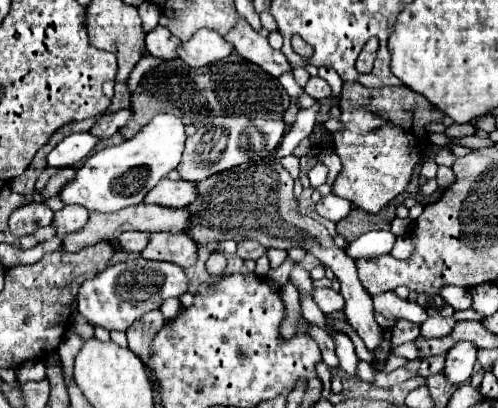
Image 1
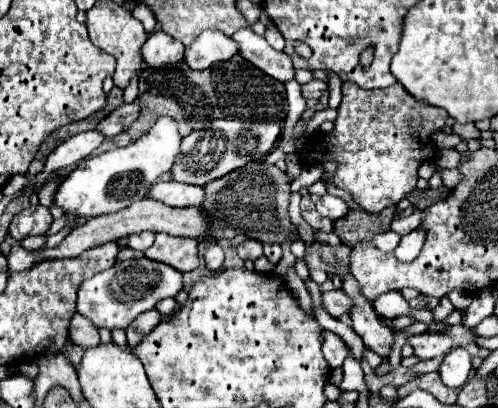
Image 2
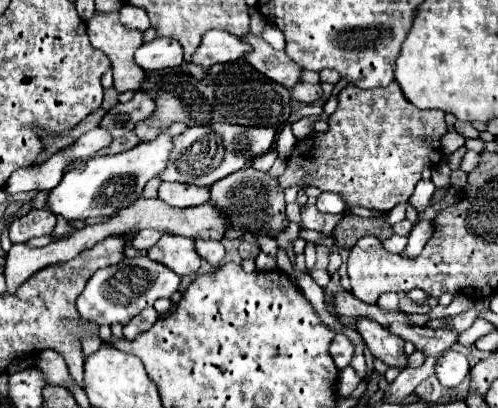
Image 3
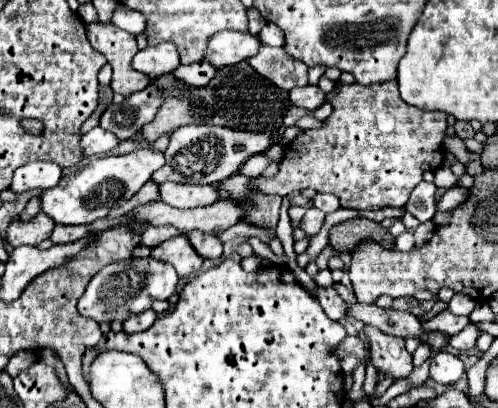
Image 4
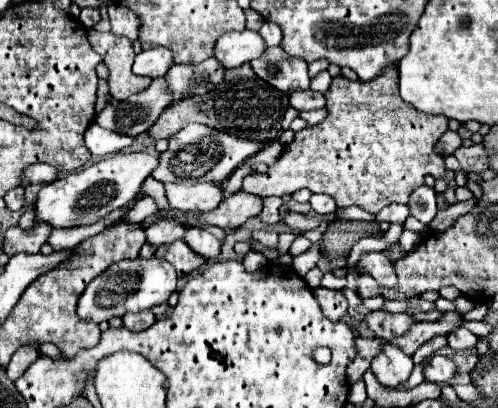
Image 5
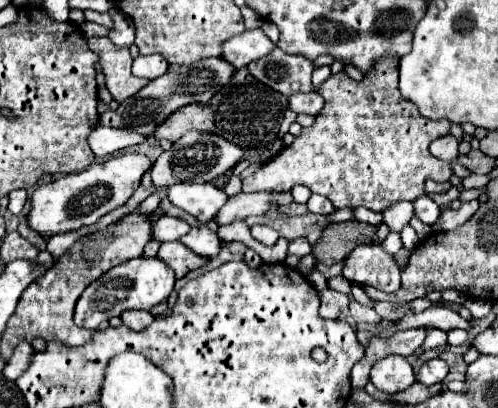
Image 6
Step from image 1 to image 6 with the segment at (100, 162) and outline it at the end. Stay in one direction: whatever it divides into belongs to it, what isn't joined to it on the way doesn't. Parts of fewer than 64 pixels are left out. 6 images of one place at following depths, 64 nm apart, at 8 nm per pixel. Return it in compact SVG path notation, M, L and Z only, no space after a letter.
M120 154L102 164L92 164L82 172L74 172L42 184L32 194L32 208L28 212L30 226L42 236L54 236L58 232L78 230L98 222L104 214L126 204L134 190L140 186L142 176L152 168L152 162L144 154Z

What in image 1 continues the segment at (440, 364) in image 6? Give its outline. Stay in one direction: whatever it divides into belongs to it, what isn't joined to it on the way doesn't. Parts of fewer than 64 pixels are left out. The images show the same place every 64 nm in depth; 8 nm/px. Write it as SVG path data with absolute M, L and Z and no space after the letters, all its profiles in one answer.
M460 340L448 350L446 356L446 366L444 366L444 376L452 384L464 384L470 380L474 362L476 362L476 352L478 348L470 340Z

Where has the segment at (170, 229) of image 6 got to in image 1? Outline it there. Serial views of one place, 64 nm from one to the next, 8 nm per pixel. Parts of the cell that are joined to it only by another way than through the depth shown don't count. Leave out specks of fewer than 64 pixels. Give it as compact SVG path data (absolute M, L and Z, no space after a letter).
M122 232L116 242L126 252L142 252L144 246L148 244L148 234L146 232Z

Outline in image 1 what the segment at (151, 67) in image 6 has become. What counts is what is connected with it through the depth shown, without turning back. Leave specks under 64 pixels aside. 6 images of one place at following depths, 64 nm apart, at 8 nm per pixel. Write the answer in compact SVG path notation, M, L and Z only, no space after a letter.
M160 24L146 34L146 48L156 58L164 58L164 60L176 58L176 48L180 44L182 42L176 36L172 36L172 32L168 32L166 26Z

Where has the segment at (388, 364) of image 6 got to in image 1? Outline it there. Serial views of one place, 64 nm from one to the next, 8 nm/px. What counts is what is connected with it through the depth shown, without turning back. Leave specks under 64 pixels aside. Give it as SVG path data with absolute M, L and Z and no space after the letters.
M276 158L268 160L256 160L252 164L208 176L208 180L202 180L196 184L198 196L196 200L186 206L190 212L190 224L186 228L186 234L198 244L218 244L220 240L258 240L264 248L304 248L306 252L314 254L326 268L334 272L338 282L342 284L340 294L344 296L344 314L350 322L350 326L358 332L358 336L364 340L366 348L372 352L380 346L382 328L374 320L374 308L372 298L368 292L364 292L364 286L358 280L356 274L356 262L334 244L334 238L328 234L326 226L318 220L300 214L298 200L294 198L294 180L284 170L284 166Z

